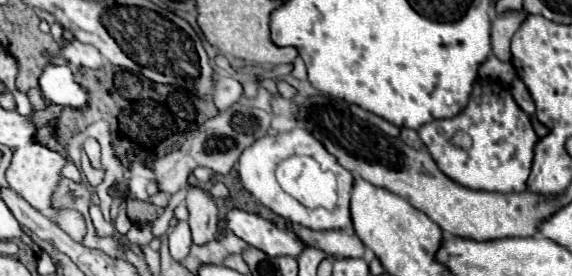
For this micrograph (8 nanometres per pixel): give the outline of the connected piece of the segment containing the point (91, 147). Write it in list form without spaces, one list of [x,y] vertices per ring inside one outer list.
[[[86,139],[84,151],[88,153],[92,165],[94,165],[94,167],[100,167],[100,145],[98,145],[94,139]]]

